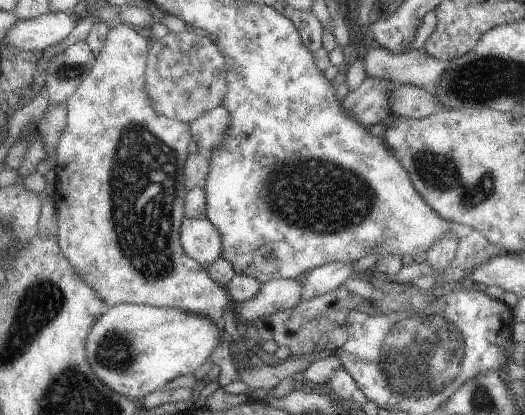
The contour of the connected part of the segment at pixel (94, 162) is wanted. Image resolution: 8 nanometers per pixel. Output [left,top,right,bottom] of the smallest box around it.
[52,24,230,326]

